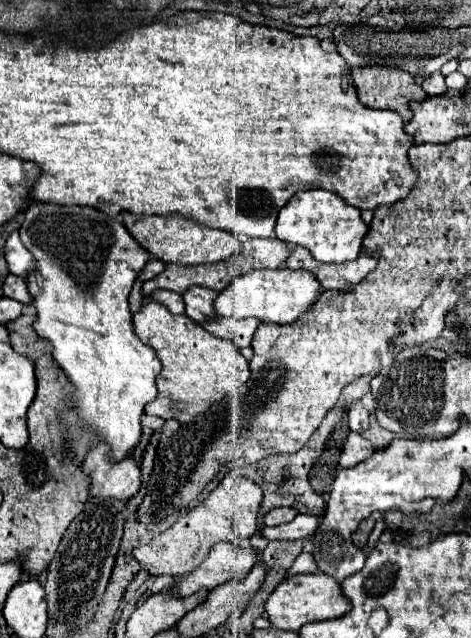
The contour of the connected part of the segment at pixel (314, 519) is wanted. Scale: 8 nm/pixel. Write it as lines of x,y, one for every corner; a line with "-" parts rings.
298,514
292,522
276,526
276,528
264,528
264,536
268,540
298,540
304,536
310,536
320,526
320,518
312,514

